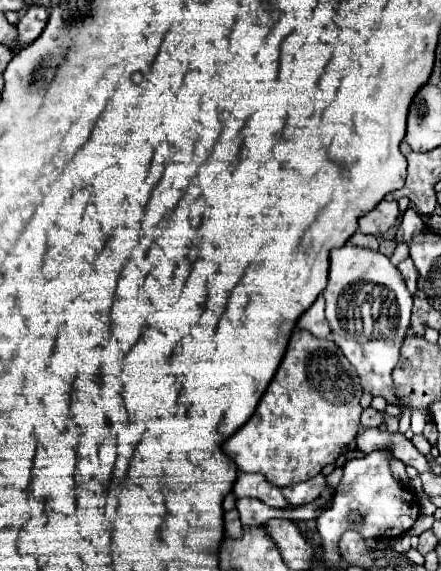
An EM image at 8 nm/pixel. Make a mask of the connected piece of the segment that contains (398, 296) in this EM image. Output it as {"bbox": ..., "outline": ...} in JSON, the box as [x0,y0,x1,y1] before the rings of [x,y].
{"bbox":[323,243,413,405],"outline":[[[345,243],[331,251],[329,283],[323,291],[327,301],[327,321],[333,341],[359,371],[363,391],[383,397],[391,405],[401,405],[395,395],[391,371],[399,361],[399,349],[407,337],[413,297],[409,295],[399,269],[379,251]]]}

